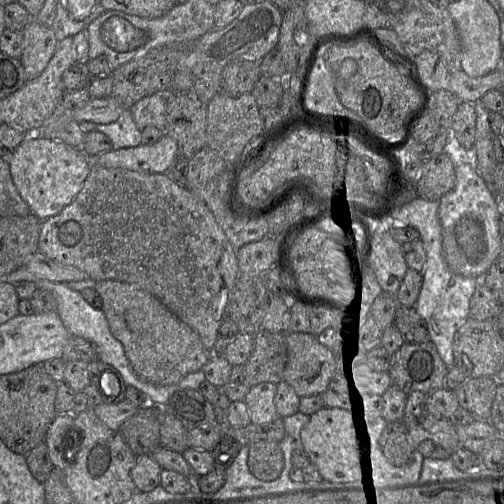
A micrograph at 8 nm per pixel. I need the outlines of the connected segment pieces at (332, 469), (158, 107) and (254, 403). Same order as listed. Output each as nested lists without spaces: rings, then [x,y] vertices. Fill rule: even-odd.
[[[323,407],[311,414],[300,432],[300,445],[320,474],[321,481],[348,481],[369,455],[365,424],[354,421],[345,408]]]
[[[152,94],[137,101],[131,108],[134,122],[142,130],[146,126],[165,128],[166,98],[165,94]]]
[[[262,382],[251,386],[244,399],[251,423],[267,424],[278,417],[275,405],[276,388],[277,384],[274,382]]]

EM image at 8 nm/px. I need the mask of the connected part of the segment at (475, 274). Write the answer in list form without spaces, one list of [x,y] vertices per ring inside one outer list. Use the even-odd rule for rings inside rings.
[[[471,157],[458,162],[454,188],[439,200],[443,254],[450,270],[481,280],[502,254],[499,220],[503,204],[486,185]]]

